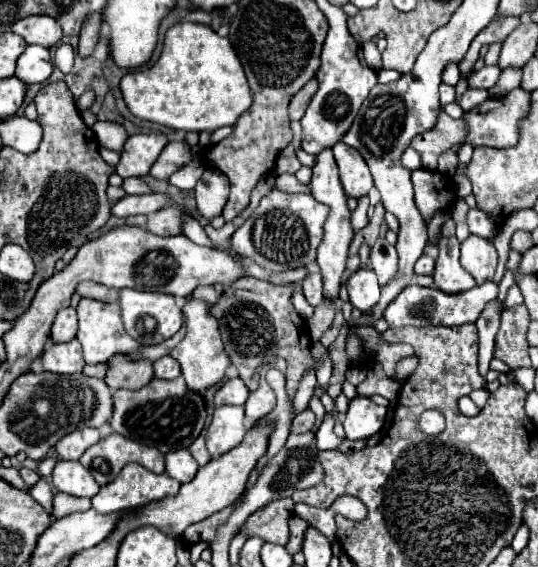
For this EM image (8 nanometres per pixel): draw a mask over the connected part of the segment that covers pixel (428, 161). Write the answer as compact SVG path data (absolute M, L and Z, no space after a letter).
M440 112L440 118L438 118L438 124L428 130L428 132L422 132L418 134L414 140L412 140L412 148L416 152L420 152L422 156L422 166L430 172L436 170L436 160L442 152L446 152L448 148L452 148L454 144L458 144L460 140L464 140L466 136L466 126L464 126L464 119L453 119L446 114L446 112Z

